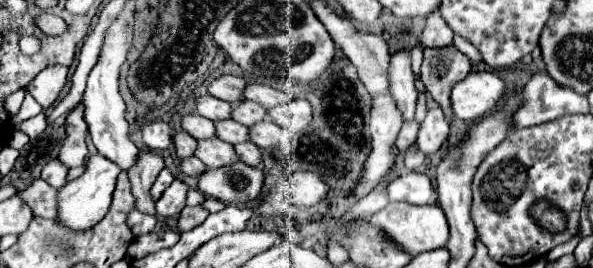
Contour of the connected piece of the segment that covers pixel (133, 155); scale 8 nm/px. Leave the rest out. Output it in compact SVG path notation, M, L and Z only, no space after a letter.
M114 19L114 23L108 27L104 35L104 45L100 49L98 61L94 69L88 75L88 85L82 97L84 103L84 121L88 123L88 133L92 137L92 143L96 145L98 153L116 163L122 171L130 171L136 165L138 159L138 147L130 141L128 135L128 123L124 119L126 105L118 93L118 75L120 75L120 65L126 61L128 47L132 43L132 23L128 19Z

